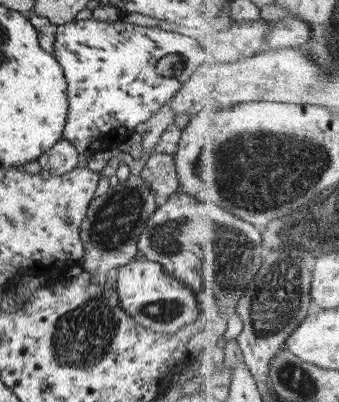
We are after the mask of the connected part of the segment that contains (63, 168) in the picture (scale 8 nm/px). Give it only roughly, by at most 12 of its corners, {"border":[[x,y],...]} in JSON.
{"border":[[63,136],[36,158],[49,174],[77,166],[75,147]]}

